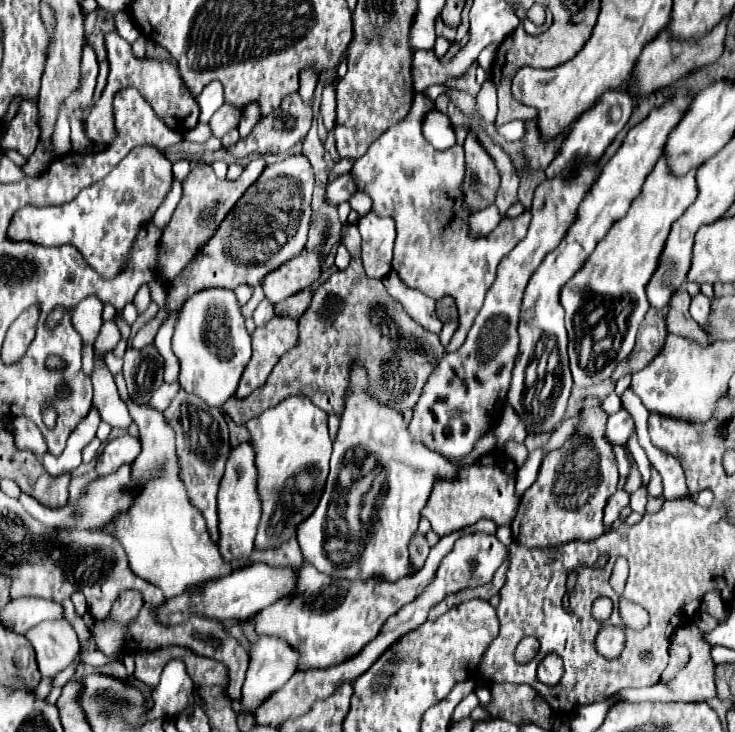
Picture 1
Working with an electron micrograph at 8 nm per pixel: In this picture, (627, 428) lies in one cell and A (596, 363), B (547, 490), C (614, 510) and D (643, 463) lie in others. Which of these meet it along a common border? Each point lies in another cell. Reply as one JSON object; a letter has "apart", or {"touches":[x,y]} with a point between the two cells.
{"A":"apart","B":{"touches":[605,433]},"C":"apart","D":{"touches":[630,437]}}

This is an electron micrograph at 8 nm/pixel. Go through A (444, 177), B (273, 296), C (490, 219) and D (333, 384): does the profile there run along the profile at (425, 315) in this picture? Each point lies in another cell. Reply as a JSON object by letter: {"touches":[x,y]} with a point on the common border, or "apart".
{"A":{"touches":[412,288]},"B":"apart","C":"apart","D":{"touches":[407,312]}}

